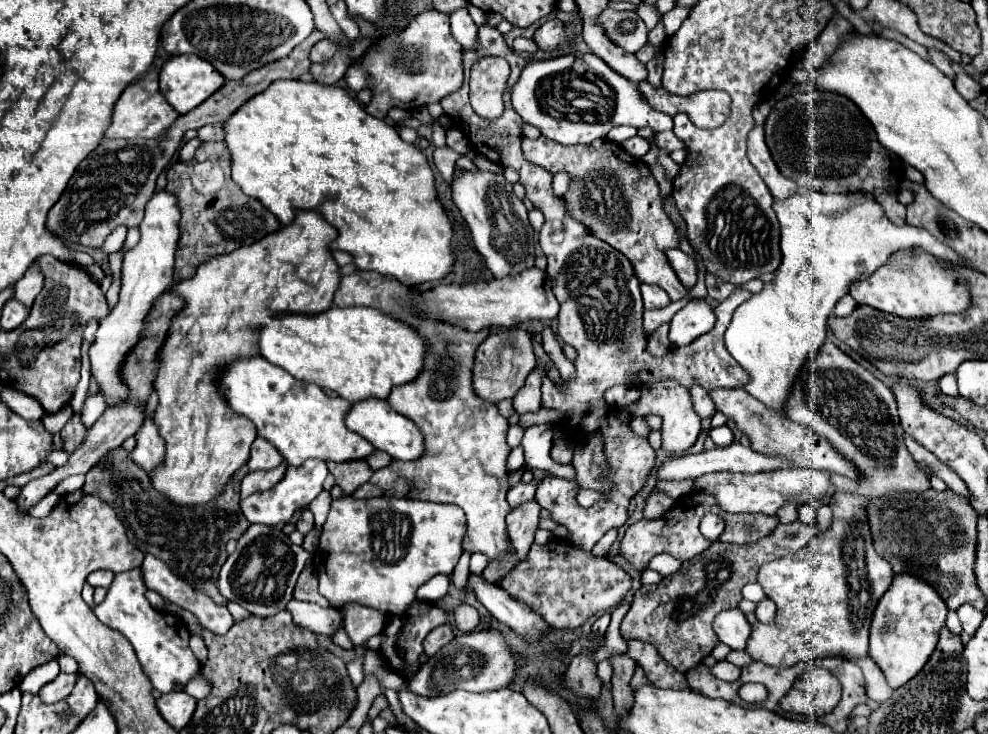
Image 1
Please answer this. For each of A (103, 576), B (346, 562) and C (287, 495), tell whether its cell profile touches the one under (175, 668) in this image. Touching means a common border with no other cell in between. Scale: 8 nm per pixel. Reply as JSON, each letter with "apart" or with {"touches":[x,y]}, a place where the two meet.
{"A":{"touches":[112,580]},"B":"apart","C":"apart"}

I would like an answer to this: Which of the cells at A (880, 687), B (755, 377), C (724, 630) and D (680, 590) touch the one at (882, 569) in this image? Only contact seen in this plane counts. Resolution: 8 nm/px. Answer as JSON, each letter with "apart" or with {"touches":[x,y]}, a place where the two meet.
{"A":{"touches":[860,658]},"B":{"touches":[797,374]},"C":{"touches":[749,636]},"D":{"touches":[783,555]}}

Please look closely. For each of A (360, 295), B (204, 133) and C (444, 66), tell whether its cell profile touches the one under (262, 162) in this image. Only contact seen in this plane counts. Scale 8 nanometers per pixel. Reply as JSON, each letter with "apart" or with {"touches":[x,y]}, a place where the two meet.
{"A":{"touches":[396,279]},"B":{"touches":[223,131]},"C":{"touches":[371,114]}}

